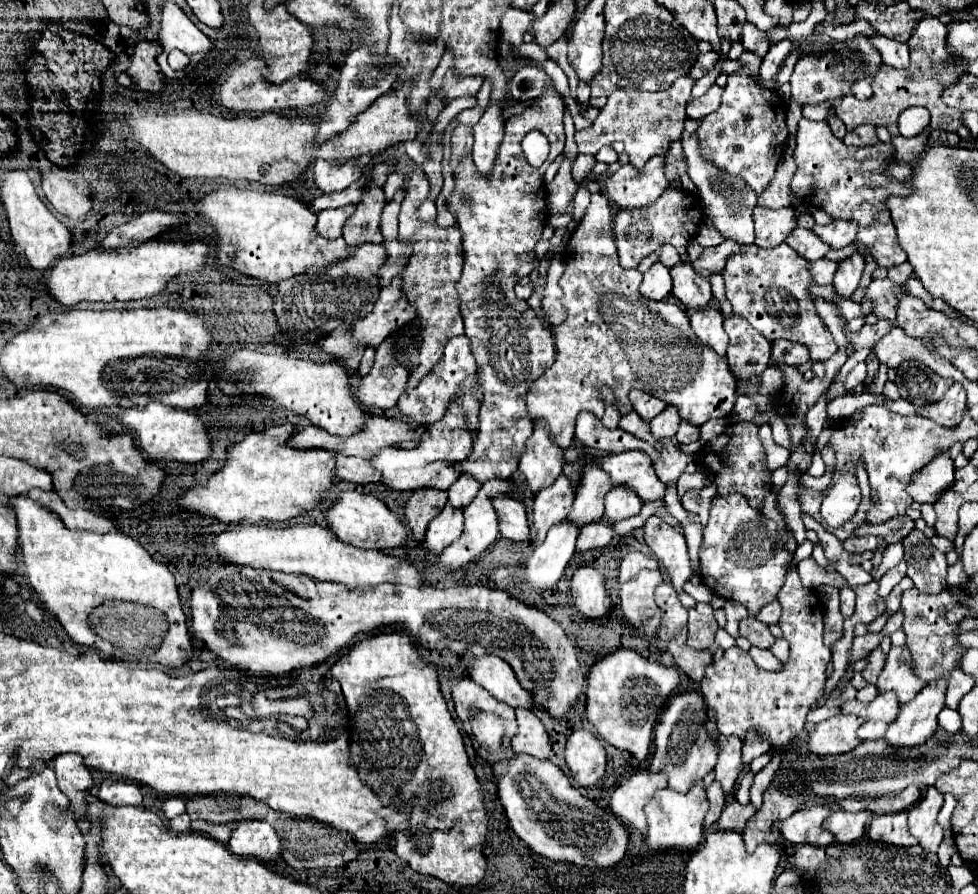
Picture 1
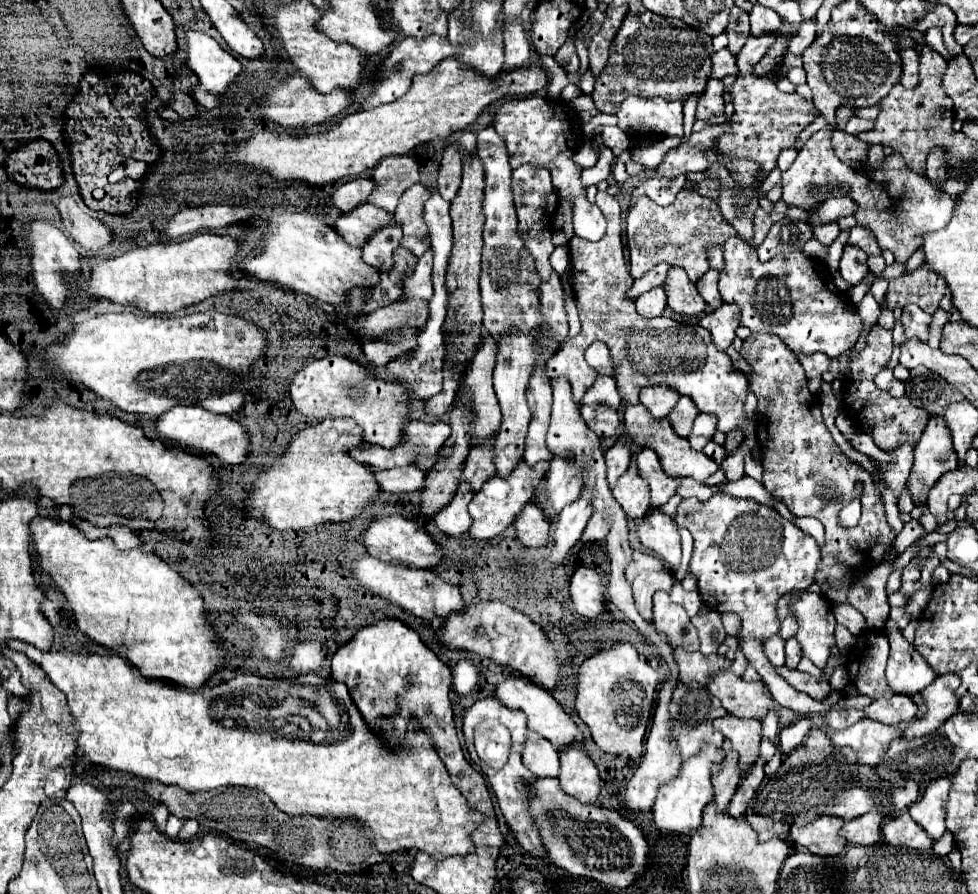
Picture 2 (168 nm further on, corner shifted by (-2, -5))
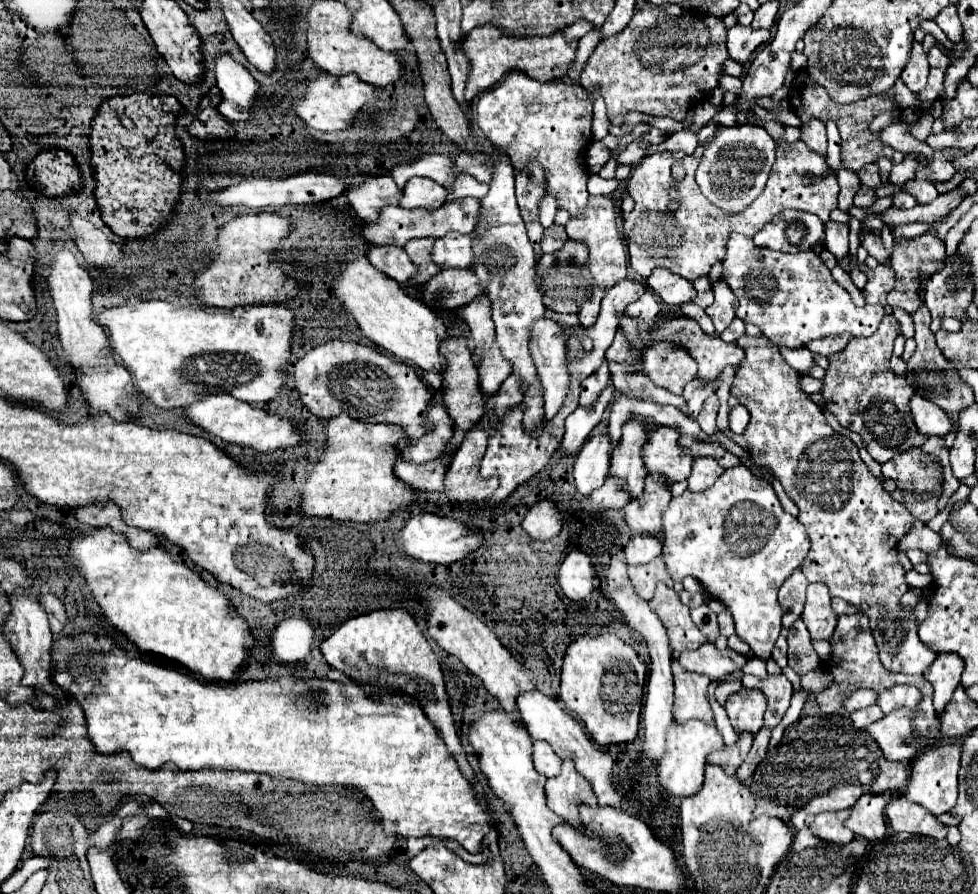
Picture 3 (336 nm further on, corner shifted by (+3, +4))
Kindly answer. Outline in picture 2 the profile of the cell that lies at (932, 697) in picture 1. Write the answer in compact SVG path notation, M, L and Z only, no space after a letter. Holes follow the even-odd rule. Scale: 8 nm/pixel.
M957 674L937 676L933 680L933 684L921 692L925 712L907 724L907 728L901 732L901 738L915 740L915 738L921 738L925 734L931 734L947 718L951 718L951 714L955 714L959 710L959 700L955 698L957 688L959 688Z

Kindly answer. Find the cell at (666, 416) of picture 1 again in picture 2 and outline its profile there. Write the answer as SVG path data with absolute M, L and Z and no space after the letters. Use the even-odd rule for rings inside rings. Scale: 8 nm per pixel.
M683 398L675 404L675 408L671 410L671 414L667 416L669 418L669 424L671 428L681 436L681 438L687 438L687 434L691 432L691 422L695 420L699 412L695 410L695 404L691 404L691 398Z

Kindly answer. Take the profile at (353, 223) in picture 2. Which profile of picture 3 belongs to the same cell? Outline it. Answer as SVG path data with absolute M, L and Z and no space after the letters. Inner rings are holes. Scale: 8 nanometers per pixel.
M462 197L462 199L452 199L446 201L442 207L434 211L426 209L402 209L398 205L388 205L388 209L382 209L378 223L366 223L364 225L364 239L372 241L374 245L396 245L404 247L406 241L416 239L416 237L444 237L450 231L456 233L472 233L478 227L480 221L480 199L474 197Z

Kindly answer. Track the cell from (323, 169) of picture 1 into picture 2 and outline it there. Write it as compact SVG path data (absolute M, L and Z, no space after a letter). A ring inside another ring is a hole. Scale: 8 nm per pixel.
M355 178L349 182L337 184L333 190L333 196L331 196L333 204L343 212L353 210L359 204L365 204L367 194L373 190L373 186L375 186L375 182L371 182L371 178Z

